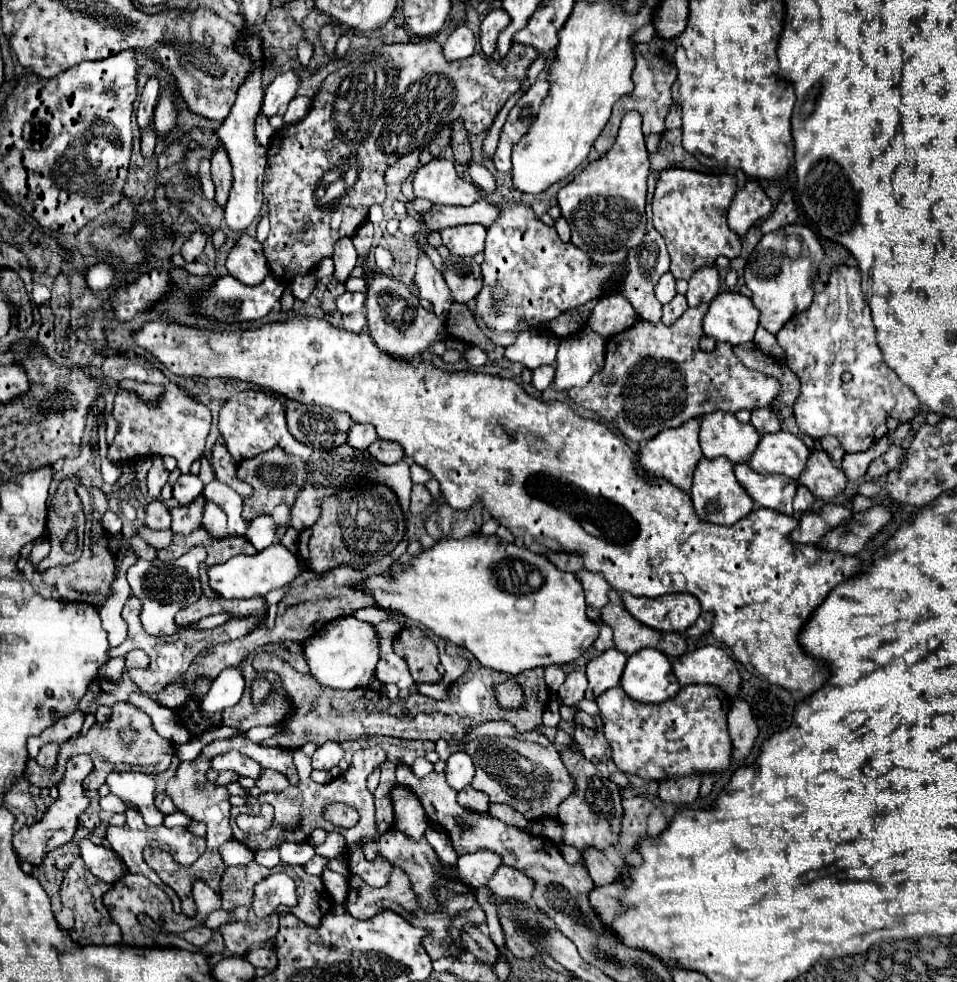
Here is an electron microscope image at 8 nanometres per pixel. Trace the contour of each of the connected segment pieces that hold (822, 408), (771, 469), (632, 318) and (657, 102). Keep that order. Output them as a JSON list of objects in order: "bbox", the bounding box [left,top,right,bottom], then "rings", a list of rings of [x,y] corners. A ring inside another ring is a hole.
[{"bbox":[776,266,920,452],"rings":[[[838,266],[836,270],[832,270],[830,280],[828,280],[824,292],[814,294],[814,302],[810,304],[810,308],[808,308],[806,312],[800,312],[800,314],[792,316],[792,318],[782,326],[782,330],[776,334],[778,344],[786,350],[786,364],[788,364],[788,368],[790,368],[790,370],[798,376],[798,380],[800,380],[800,396],[796,398],[796,404],[794,404],[794,418],[796,418],[796,424],[798,424],[800,432],[802,432],[802,434],[808,434],[808,436],[812,436],[812,438],[822,438],[822,436],[832,434],[832,436],[836,436],[836,438],[840,440],[844,452],[862,452],[862,450],[868,450],[876,440],[880,440],[880,438],[888,432],[888,430],[886,430],[886,420],[888,420],[888,418],[896,418],[898,422],[910,422],[910,420],[916,416],[918,406],[920,406],[918,396],[916,396],[916,394],[898,378],[898,374],[896,374],[894,370],[890,370],[890,368],[884,364],[884,360],[882,360],[880,348],[878,348],[878,344],[876,344],[876,330],[874,330],[874,324],[872,324],[872,318],[870,318],[870,308],[868,308],[868,302],[866,302],[864,292],[862,292],[860,280],[862,280],[862,278],[860,278],[860,270],[858,270],[858,268]],[[844,372],[850,372],[850,374],[852,374],[852,380],[850,380],[850,382],[842,382],[840,376],[842,376]]]},{"bbox":[746,430,806,480],"rings":[[[780,430],[776,434],[764,434],[756,446],[756,452],[746,460],[746,464],[756,472],[784,474],[796,480],[804,470],[806,460],[806,444],[798,436]]]},{"bbox":[588,292,638,338],"rings":[[[618,292],[618,294],[606,294],[598,300],[598,304],[594,306],[588,318],[588,326],[596,334],[608,338],[616,332],[628,330],[636,320],[638,320],[638,314],[628,304],[628,300]]]},{"bbox":[594,40,676,156],"rings":[[[654,40],[654,42],[648,42],[648,44],[636,44],[634,48],[634,56],[636,56],[636,68],[632,72],[632,80],[634,80],[634,94],[632,96],[624,96],[624,100],[620,100],[620,108],[614,108],[612,110],[612,116],[604,128],[604,140],[596,140],[594,142],[594,148],[598,150],[600,156],[604,156],[612,144],[614,144],[614,138],[618,134],[618,128],[620,128],[620,120],[622,116],[626,114],[626,110],[638,110],[642,114],[642,122],[644,122],[644,134],[652,134],[652,132],[658,132],[662,134],[666,128],[664,128],[664,120],[670,112],[670,106],[672,106],[672,94],[670,94],[670,86],[672,82],[676,80],[676,64],[674,64],[674,44],[668,42],[668,40]]]}]

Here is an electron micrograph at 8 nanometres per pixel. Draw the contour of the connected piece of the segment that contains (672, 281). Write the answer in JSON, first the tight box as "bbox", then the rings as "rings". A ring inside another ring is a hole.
{"bbox":[656,272,676,304],"rings":[[[666,272],[660,282],[656,284],[656,298],[666,304],[668,300],[672,300],[676,296],[676,278],[672,276],[672,272]]]}

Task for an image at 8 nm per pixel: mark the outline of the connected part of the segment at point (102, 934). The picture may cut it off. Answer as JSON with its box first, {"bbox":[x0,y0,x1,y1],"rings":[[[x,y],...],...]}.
{"bbox":[56,854,120,946],"rings":[[[64,854],[56,860],[56,870],[60,870],[64,874],[62,886],[60,886],[60,898],[62,898],[62,906],[70,908],[74,912],[74,928],[70,930],[70,938],[82,946],[86,944],[118,944],[120,938],[120,928],[114,924],[114,920],[110,918],[102,896],[112,888],[110,884],[96,880],[96,876],[92,876],[92,872],[88,872],[88,868],[84,866],[84,860],[76,854]]]}

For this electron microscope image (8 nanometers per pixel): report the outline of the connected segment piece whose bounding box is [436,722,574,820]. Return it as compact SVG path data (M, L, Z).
M484 722L464 734L460 742L438 740L436 752L440 760L448 760L456 750L466 752L476 768L472 788L482 790L490 796L490 802L504 802L524 814L528 820L554 818L558 804L574 790L574 780L564 768L554 744L540 732L528 730L518 732L508 722Z

